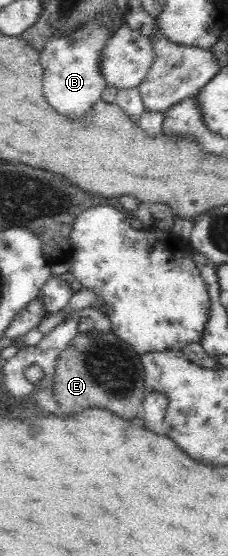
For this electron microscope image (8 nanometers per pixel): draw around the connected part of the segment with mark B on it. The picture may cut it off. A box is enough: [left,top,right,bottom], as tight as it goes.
[39,20,110,119]

